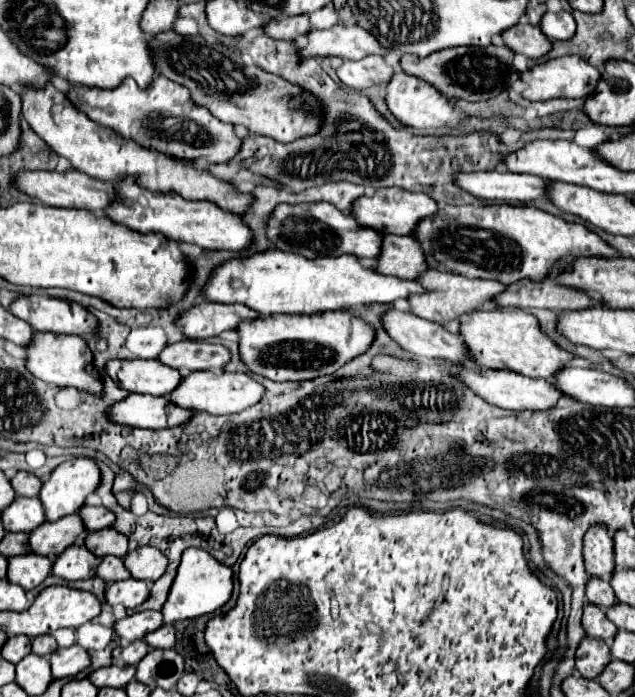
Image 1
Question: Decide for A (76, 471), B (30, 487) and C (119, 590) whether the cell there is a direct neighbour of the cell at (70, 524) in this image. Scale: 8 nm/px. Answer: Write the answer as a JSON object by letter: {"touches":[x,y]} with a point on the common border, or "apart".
{"A":{"touches":[62,517]},"B":"apart","C":"apart"}

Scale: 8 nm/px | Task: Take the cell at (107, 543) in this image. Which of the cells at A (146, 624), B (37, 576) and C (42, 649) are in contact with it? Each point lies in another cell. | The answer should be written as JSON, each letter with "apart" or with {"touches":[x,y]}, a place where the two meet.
{"A":"apart","B":"apart","C":"apart"}

